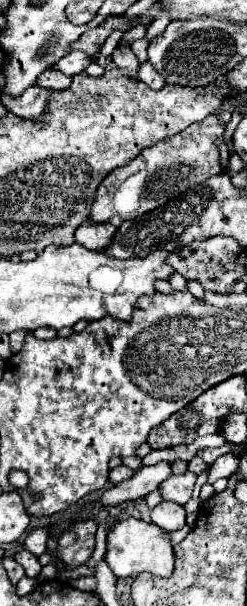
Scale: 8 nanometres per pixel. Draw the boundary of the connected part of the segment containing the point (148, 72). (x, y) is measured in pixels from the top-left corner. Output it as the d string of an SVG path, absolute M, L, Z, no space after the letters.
M149 61L147 63L141 63L139 65L139 81L143 81L143 83L147 83L151 89L163 89L163 85L167 83L151 65L149 65Z

